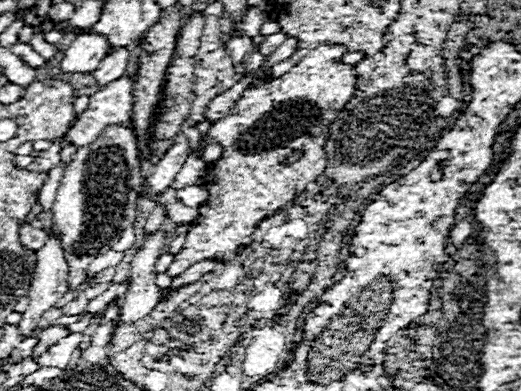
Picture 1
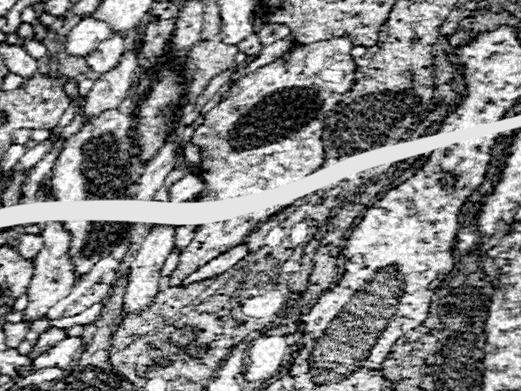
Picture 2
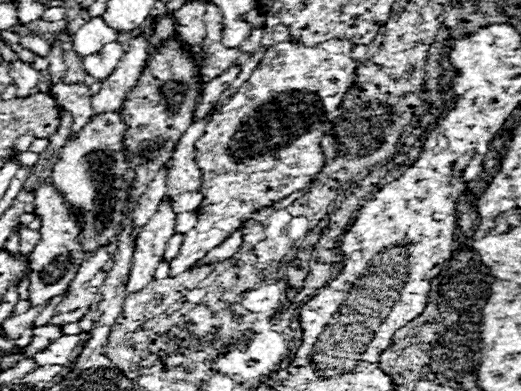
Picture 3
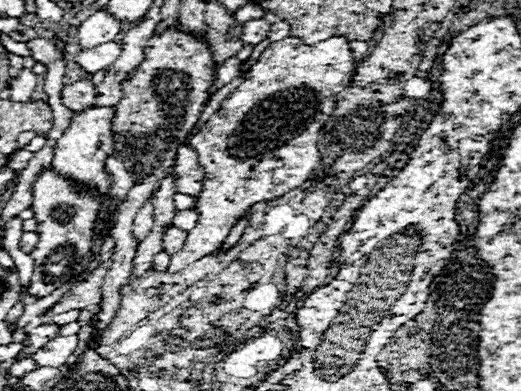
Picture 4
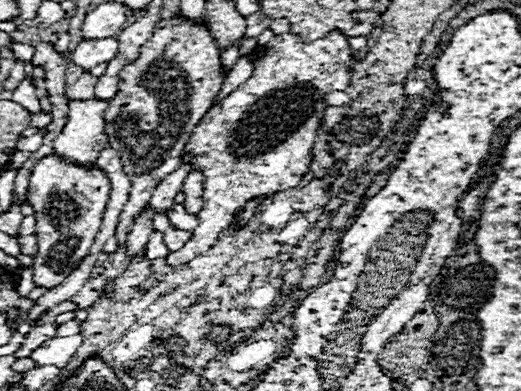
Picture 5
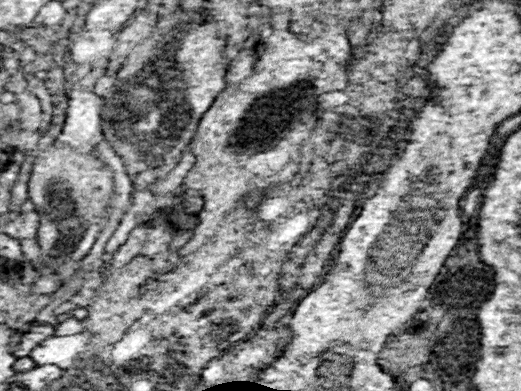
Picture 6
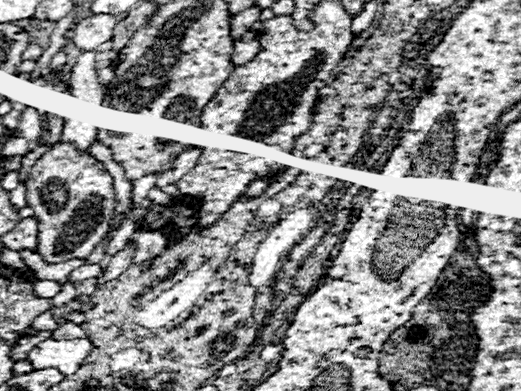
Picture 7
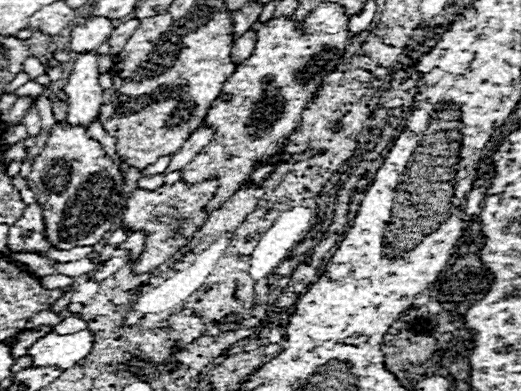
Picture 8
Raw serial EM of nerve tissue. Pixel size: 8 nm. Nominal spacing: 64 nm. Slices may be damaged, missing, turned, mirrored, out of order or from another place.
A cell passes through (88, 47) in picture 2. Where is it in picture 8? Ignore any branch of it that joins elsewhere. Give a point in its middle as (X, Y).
(120, 4)

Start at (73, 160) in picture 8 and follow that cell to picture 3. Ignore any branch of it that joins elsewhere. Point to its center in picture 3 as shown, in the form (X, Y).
(54, 263)

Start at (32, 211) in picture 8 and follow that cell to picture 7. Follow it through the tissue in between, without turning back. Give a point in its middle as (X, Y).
(25, 236)

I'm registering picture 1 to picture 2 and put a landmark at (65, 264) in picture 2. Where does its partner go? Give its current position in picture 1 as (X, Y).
(64, 258)

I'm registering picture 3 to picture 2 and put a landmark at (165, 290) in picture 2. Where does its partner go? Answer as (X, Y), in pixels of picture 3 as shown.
(164, 283)

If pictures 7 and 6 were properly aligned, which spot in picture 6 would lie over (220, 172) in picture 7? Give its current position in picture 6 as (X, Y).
(221, 168)

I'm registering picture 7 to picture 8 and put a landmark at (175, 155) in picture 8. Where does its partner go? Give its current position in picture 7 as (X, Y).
(173, 161)

